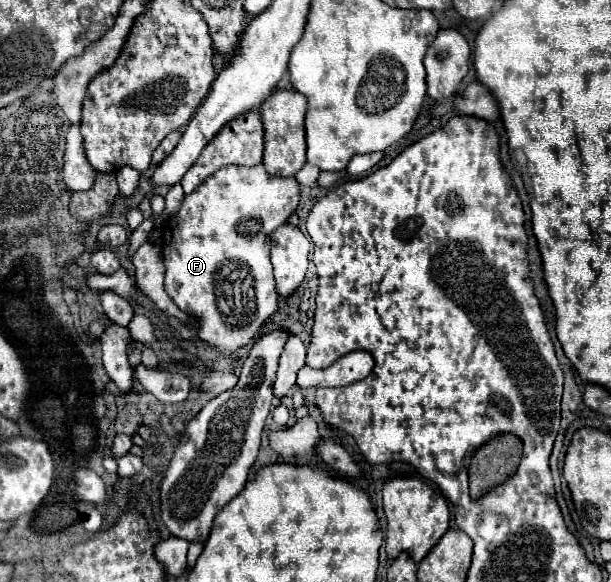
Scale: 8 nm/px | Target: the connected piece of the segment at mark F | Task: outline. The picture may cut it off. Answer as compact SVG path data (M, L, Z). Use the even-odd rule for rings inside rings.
M263 164L253 166L253 168L245 168L245 166L227 166L221 168L219 172L215 172L213 176L209 176L195 192L187 194L183 198L181 210L167 218L169 222L165 222L165 246L163 246L163 262L165 262L165 292L169 294L169 298L187 314L199 318L199 338L203 342L207 342L209 346L217 348L221 354L233 354L235 350L239 350L241 346L251 346L255 342L255 334L261 330L261 326L279 310L279 294L275 292L275 280L273 280L273 266L269 262L269 248L271 248L271 232L275 228L279 228L281 224L287 222L287 218L297 210L299 206L299 184L295 178L275 178L269 176L263 168Z

